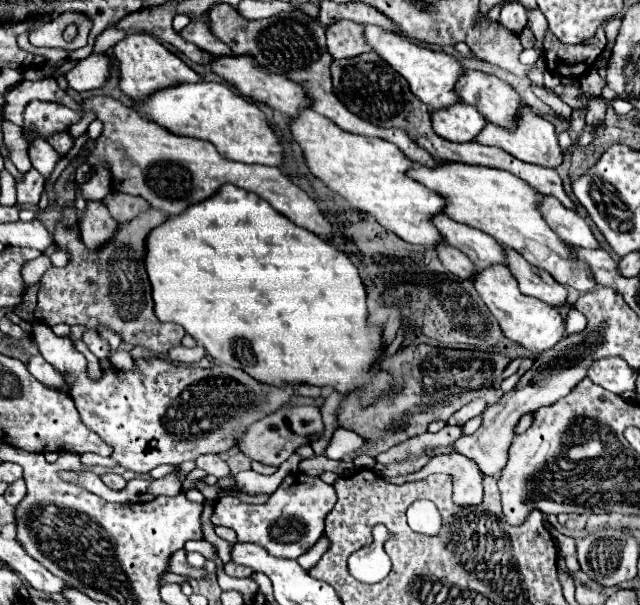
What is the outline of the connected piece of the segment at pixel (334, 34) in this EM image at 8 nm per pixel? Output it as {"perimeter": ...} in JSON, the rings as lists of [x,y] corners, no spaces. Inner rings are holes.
{"perimeter":[[[340,20],[326,28],[326,46],[332,58],[354,58],[372,50],[364,38],[364,26],[350,20]]]}

